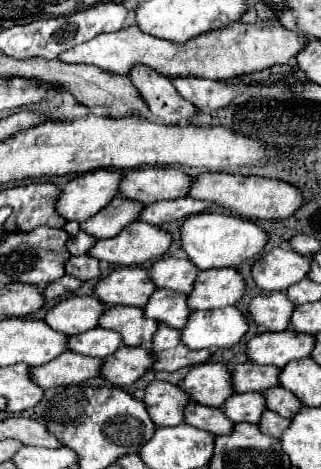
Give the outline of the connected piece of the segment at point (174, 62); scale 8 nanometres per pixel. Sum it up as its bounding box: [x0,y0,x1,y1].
[60,20,304,80]

